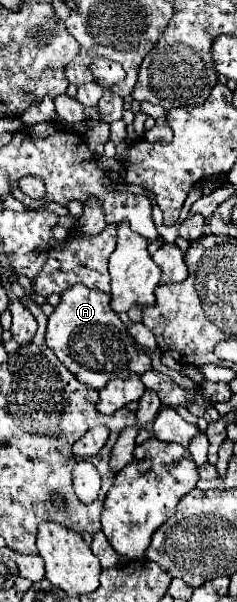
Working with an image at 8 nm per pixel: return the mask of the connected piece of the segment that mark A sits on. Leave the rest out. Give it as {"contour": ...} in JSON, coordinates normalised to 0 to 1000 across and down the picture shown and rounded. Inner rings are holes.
{"contour":[[[321,472],[253,492],[253,505],[203,525],[194,571],[329,635],[405,648],[439,645],[481,628],[540,628],[549,618],[608,621],[616,615],[650,615],[641,598],[540,561],[515,532],[456,515],[456,488],[380,482],[354,472]]]}

